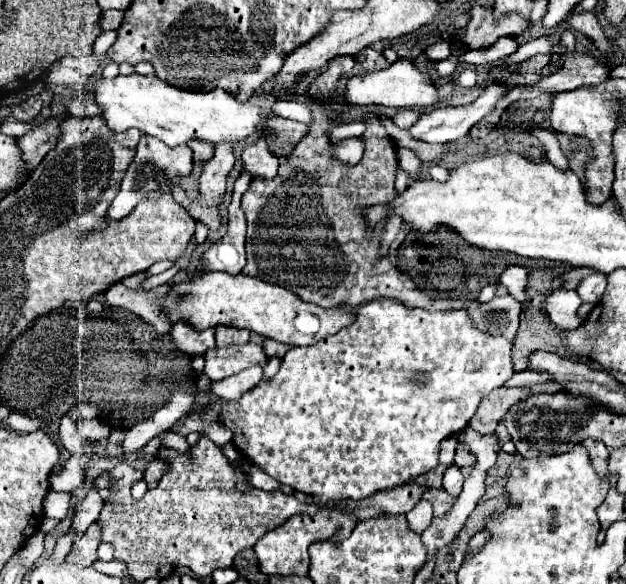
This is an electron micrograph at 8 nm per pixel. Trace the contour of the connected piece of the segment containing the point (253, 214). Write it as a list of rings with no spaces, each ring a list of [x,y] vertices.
[[[332,58],[328,62],[328,68],[320,72],[314,82],[310,84],[308,90],[308,108],[312,112],[312,122],[310,122],[310,132],[304,134],[304,138],[296,144],[296,150],[292,152],[292,158],[280,158],[280,170],[276,178],[264,180],[264,178],[254,178],[250,182],[250,188],[242,194],[242,212],[248,222],[248,234],[246,234],[246,258],[248,264],[244,266],[242,274],[256,276],[264,282],[272,282],[278,286],[284,286],[286,290],[292,290],[298,294],[302,300],[318,304],[322,308],[332,308],[338,304],[346,306],[360,306],[370,300],[378,298],[394,298],[406,306],[412,308],[426,308],[426,310],[448,310],[448,308],[468,308],[476,328],[486,330],[490,334],[500,334],[506,340],[514,340],[516,330],[518,330],[518,316],[522,310],[522,304],[512,298],[510,294],[500,298],[494,296],[490,302],[480,304],[476,300],[436,300],[428,298],[422,294],[410,278],[406,278],[402,272],[396,270],[396,266],[390,262],[388,256],[382,256],[382,238],[384,238],[384,226],[386,220],[380,220],[374,228],[372,234],[368,236],[368,220],[364,218],[364,208],[376,206],[376,204],[390,204],[396,196],[394,190],[394,178],[396,178],[396,168],[398,168],[398,154],[396,154],[396,144],[388,138],[384,126],[380,124],[376,114],[364,114],[360,122],[366,126],[364,134],[364,158],[356,166],[340,166],[336,162],[336,154],[332,154],[332,138],[328,136],[330,126],[342,122],[342,110],[332,102],[332,92],[336,90],[338,80],[342,78],[344,70],[354,68],[354,58]]]

